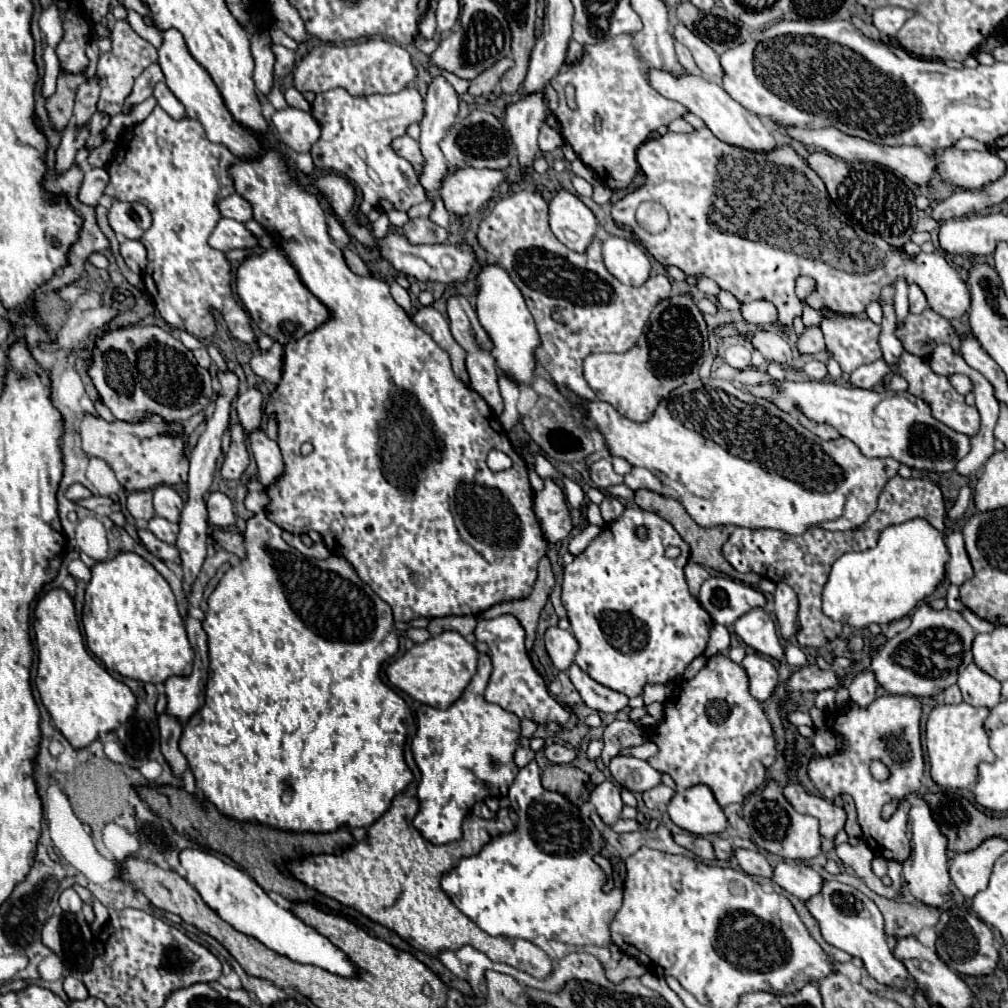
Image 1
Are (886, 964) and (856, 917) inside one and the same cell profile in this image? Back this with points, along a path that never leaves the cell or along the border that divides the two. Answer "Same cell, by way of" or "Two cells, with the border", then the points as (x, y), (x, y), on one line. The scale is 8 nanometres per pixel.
Same cell, by way of (876, 939)

